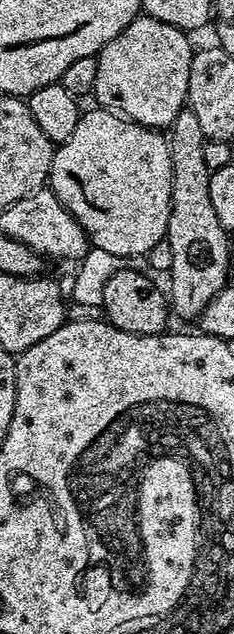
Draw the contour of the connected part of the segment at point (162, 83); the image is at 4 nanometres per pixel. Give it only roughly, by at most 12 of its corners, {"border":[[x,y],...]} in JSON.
{"border":[[139,16],[99,50],[97,105],[166,128],[187,31]]}

